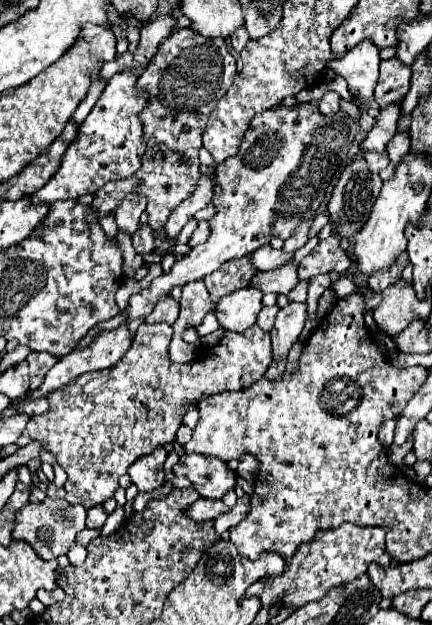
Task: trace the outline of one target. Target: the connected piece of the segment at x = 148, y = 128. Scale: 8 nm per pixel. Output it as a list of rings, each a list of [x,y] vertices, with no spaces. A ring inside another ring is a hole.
[[[179,28],[171,38],[165,38],[159,44],[155,58],[137,82],[139,90],[147,94],[147,106],[139,114],[139,118],[143,118],[143,136],[147,144],[141,170],[129,180],[113,182],[95,192],[89,208],[97,212],[99,220],[113,214],[129,194],[143,194],[147,196],[151,230],[157,232],[165,226],[171,210],[195,192],[201,178],[201,134],[213,106],[219,102],[215,94],[225,94],[233,84],[235,74],[235,58],[223,38],[203,38],[193,28]]]

